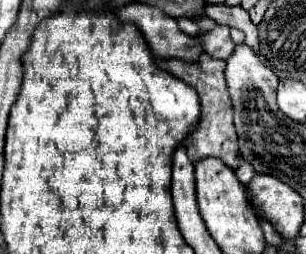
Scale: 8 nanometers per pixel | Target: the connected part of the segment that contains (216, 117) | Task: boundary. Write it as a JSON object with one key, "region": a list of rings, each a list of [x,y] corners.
{"region":[[[203,52],[195,62],[163,60],[163,58],[155,58],[155,62],[163,70],[171,72],[175,78],[193,86],[199,94],[201,116],[199,116],[195,130],[191,130],[189,136],[185,138],[185,148],[187,148],[189,160],[197,162],[201,158],[213,156],[213,158],[223,160],[229,168],[235,170],[237,164],[239,164],[239,148],[237,148],[237,134],[235,134],[235,126],[233,126],[233,106],[231,106],[231,100],[229,100],[229,94],[227,94],[227,84],[225,84],[225,74],[223,74],[225,60],[211,58],[209,54]]]}

